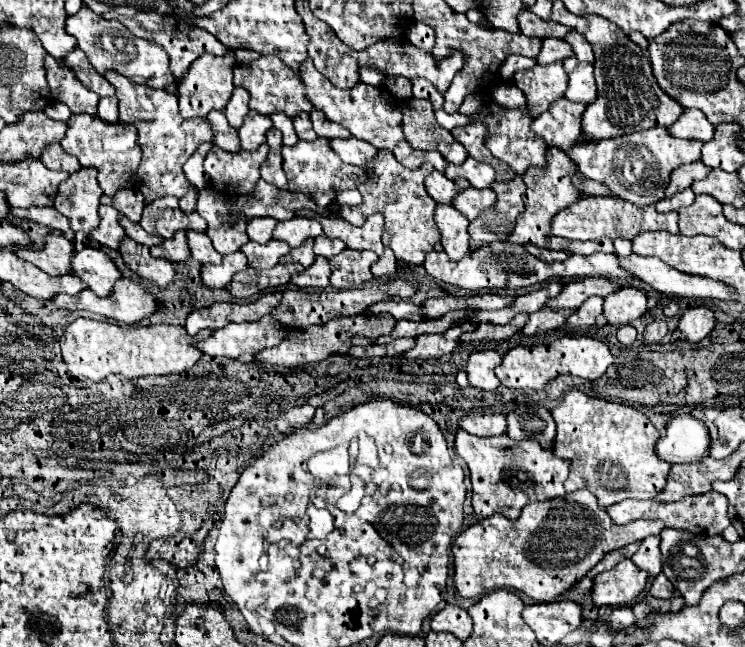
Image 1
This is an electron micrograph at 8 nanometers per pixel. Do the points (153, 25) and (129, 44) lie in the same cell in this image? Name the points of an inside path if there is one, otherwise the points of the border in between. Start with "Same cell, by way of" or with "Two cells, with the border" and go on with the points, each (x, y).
Two cells, with the border (116, 20), (128, 28), (132, 34), (146, 40), (156, 41), (156, 44), (161, 44), (169, 54), (172, 72), (179, 79)

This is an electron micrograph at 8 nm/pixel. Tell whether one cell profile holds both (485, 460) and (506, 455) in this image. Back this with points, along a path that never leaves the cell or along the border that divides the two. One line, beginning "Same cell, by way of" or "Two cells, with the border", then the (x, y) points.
Same cell, by way of (495, 455)

